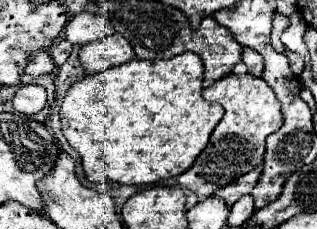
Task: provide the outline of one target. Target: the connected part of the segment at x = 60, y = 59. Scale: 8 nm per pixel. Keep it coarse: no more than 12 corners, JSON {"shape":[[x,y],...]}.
{"shape":[[56,40],[48,54],[56,66],[72,52],[72,44],[68,40]]}

